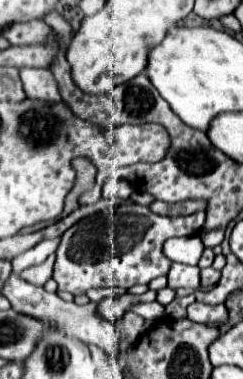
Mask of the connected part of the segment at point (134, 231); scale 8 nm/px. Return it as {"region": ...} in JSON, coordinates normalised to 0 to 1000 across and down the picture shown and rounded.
{"region":[[[486,541],[428,557],[428,594],[412,567],[370,567],[313,594],[296,594],[247,636],[247,652],[230,657],[230,694],[222,694],[222,726],[214,736],[239,747],[239,768],[280,768],[296,778],[337,778],[362,763],[387,757],[502,757],[527,763],[560,747],[617,747],[626,736],[658,726],[691,726],[708,689],[667,668],[667,646],[700,625],[757,625],[757,620],[823,620],[831,594],[848,578],[848,557],[815,557],[798,567],[765,573],[675,573],[617,557],[617,546],[584,541]]]}

